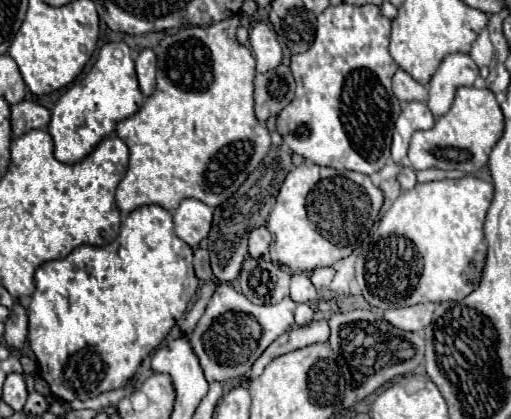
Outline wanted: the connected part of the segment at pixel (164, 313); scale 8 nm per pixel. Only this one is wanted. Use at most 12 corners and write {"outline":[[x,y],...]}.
{"outline":[[172,214],[36,270],[56,398],[122,388],[198,290]]}

